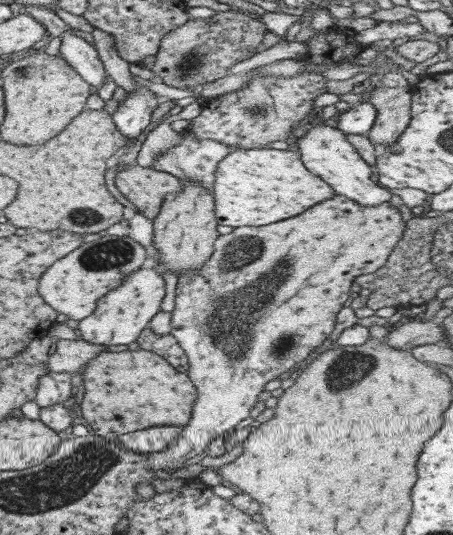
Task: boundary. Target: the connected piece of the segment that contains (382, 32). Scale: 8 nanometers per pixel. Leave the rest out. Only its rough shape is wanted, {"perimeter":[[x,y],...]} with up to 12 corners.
{"perimeter":[[381,21],[364,34],[356,32],[358,44],[371,46],[380,40],[412,37],[422,31],[417,21],[408,24]]}

